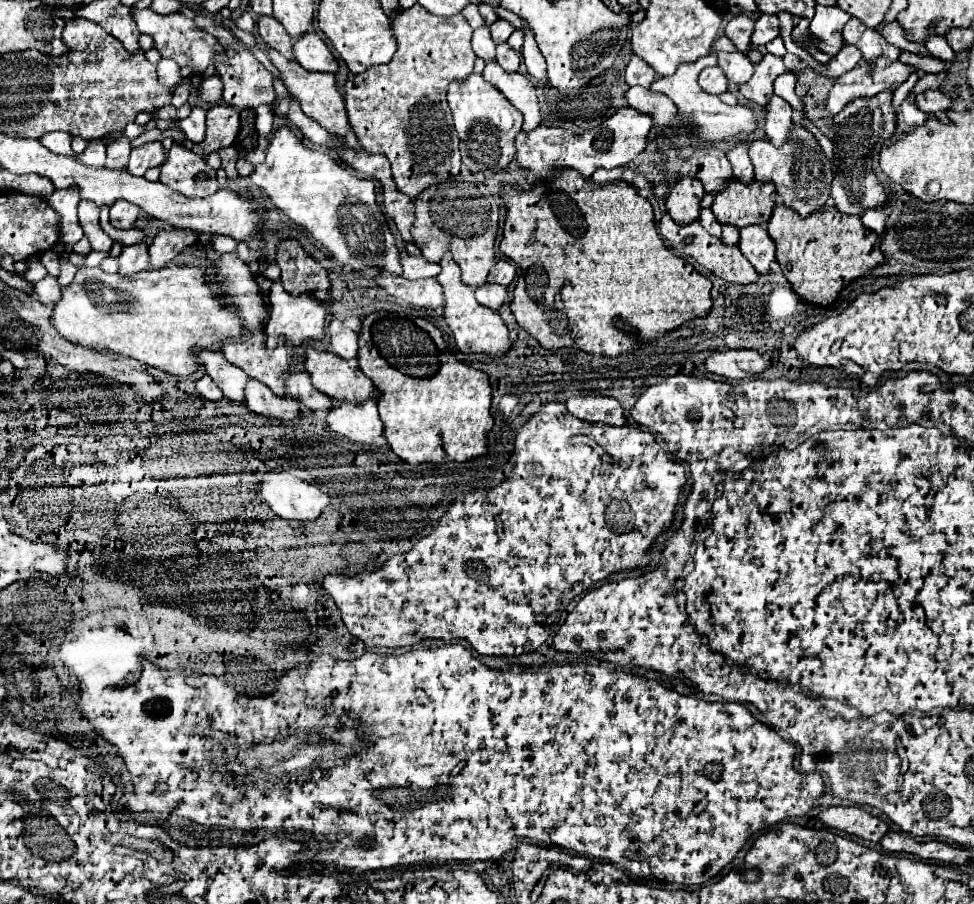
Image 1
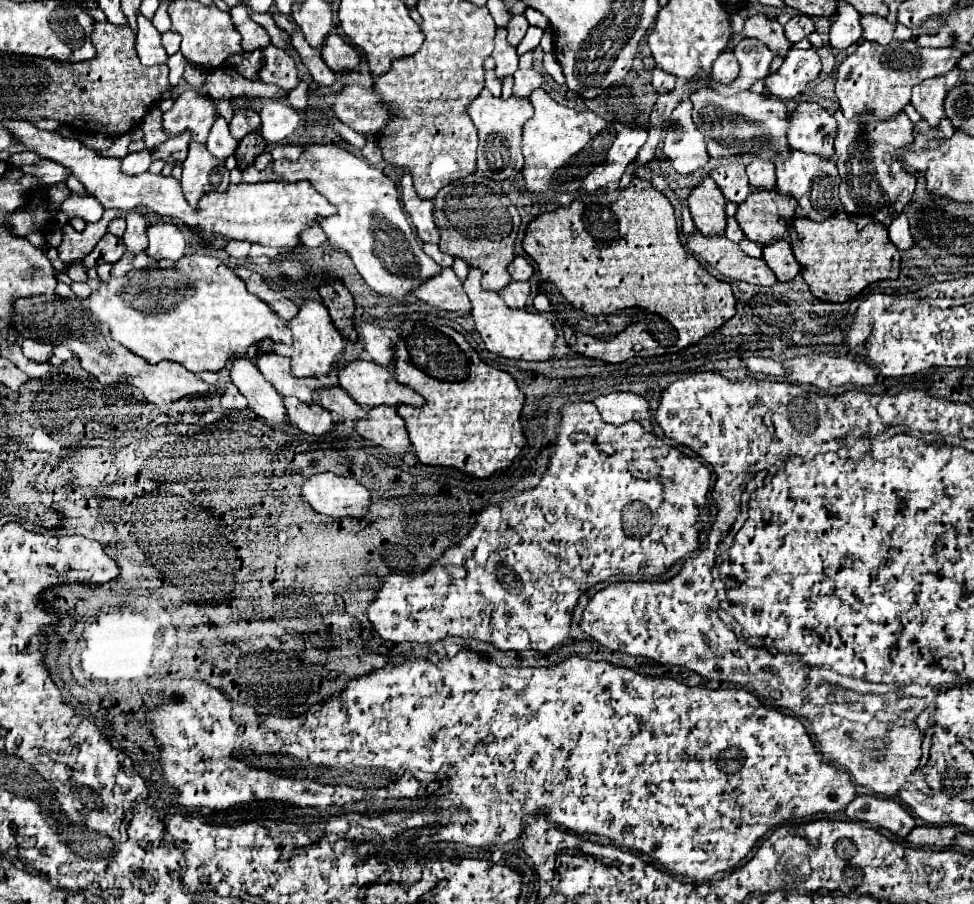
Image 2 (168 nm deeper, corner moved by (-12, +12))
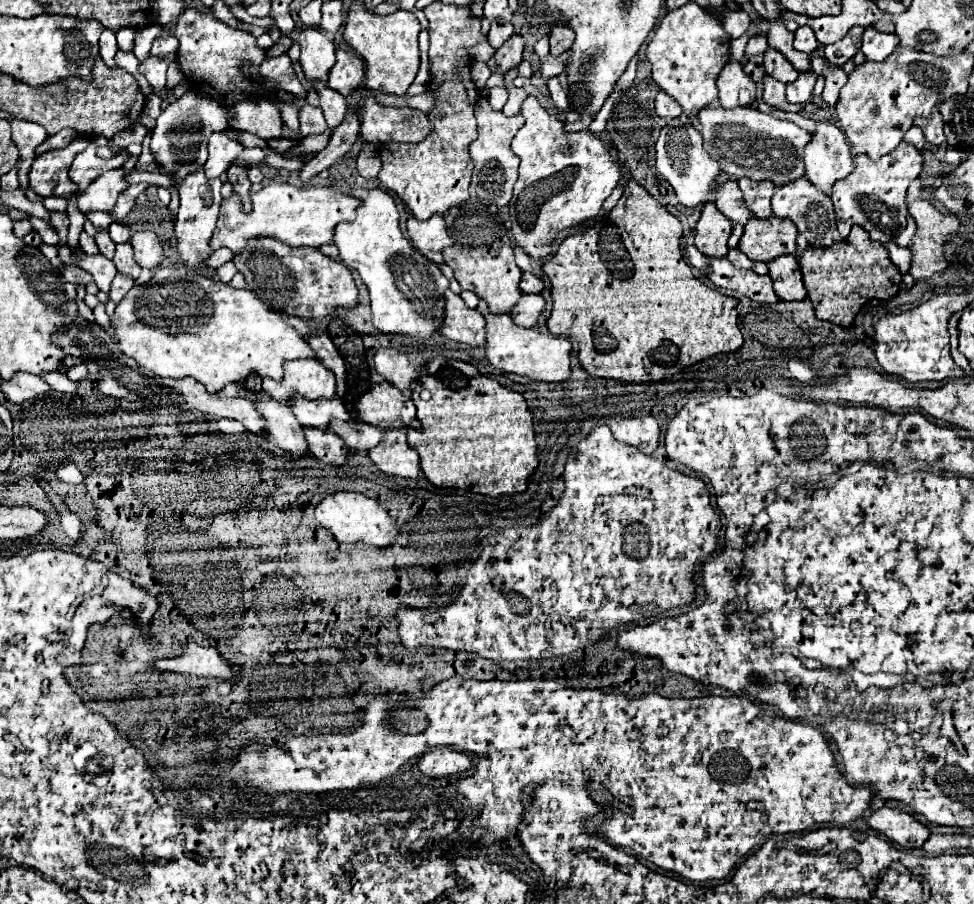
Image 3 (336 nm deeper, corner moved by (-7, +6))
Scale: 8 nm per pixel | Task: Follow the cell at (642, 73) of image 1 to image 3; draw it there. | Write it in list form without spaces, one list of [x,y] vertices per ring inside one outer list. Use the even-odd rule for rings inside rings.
[[[664,90],[658,92],[654,104],[656,104],[658,116],[662,116],[662,118],[678,118],[682,114],[680,104],[676,104],[676,100],[672,100],[672,96],[668,96]]]

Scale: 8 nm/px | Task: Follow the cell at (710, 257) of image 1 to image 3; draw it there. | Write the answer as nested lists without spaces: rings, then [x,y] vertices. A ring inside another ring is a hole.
[[[726,256],[724,258],[708,258],[706,276],[720,288],[736,290],[759,304],[773,304],[779,300],[772,288],[770,276],[760,276],[752,270],[736,268]]]

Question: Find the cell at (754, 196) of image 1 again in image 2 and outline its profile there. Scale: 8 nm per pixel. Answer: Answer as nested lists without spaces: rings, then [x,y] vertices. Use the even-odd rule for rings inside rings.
[[[775,190],[773,194],[749,194],[749,200],[745,200],[739,210],[737,210],[737,222],[741,226],[741,230],[745,232],[745,236],[751,242],[757,242],[761,246],[769,246],[777,240],[783,240],[789,232],[789,224],[795,218],[795,208],[797,208],[797,200],[795,198],[781,198]]]

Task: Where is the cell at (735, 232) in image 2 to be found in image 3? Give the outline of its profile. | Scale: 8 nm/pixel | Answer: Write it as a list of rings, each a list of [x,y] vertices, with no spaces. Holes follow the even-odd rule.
[[[730,248],[728,252],[728,260],[738,266],[738,268],[744,268],[744,270],[752,270],[752,260],[748,260],[738,248]]]

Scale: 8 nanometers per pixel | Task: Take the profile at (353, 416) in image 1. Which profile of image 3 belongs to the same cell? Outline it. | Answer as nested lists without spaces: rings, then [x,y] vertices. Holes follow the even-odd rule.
[[[386,428],[384,440],[368,450],[370,460],[378,466],[380,472],[402,478],[420,478],[418,454],[406,442],[404,428]]]

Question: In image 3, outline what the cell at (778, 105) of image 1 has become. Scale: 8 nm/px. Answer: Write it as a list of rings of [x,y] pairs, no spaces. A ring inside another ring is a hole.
[[[816,122],[816,132],[804,148],[804,164],[806,178],[818,190],[830,194],[832,184],[854,170],[844,132],[832,122]]]

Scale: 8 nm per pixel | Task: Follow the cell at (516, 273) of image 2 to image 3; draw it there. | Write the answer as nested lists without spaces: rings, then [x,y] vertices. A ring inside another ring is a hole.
[[[524,272],[522,274],[522,280],[520,280],[520,290],[522,292],[532,292],[532,294],[540,294],[544,288],[542,280],[530,272]]]

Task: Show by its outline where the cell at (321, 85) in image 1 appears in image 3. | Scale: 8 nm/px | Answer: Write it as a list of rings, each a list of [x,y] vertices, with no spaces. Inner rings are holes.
[[[372,96],[366,98],[362,108],[356,108],[362,118],[360,136],[370,144],[396,142],[420,142],[430,132],[430,122],[422,110],[416,108],[386,108]]]

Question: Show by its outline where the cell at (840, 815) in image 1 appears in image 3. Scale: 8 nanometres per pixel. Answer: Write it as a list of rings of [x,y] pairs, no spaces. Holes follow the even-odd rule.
[[[886,806],[880,810],[870,810],[864,820],[870,828],[882,832],[902,848],[922,848],[924,840],[930,836],[928,828],[914,820],[910,814]]]

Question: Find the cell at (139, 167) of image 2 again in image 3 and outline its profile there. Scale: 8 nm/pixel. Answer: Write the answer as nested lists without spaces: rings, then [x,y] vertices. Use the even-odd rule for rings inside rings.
[[[114,168],[104,172],[102,176],[98,176],[98,180],[94,180],[84,194],[78,198],[78,208],[82,212],[88,210],[102,210],[102,212],[112,212],[116,198],[130,186],[128,184],[128,170],[122,168]]]

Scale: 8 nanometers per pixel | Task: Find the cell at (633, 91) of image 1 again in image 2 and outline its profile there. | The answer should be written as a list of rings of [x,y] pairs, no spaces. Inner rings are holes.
[[[689,100],[681,102],[673,110],[673,114],[671,114],[671,124],[667,126],[665,140],[663,140],[663,154],[671,162],[673,170],[679,172],[679,174],[693,174],[697,170],[703,170],[705,164],[709,162],[709,152],[707,152],[707,146],[705,146],[705,136],[697,130],[697,126],[695,126],[695,122],[691,118],[691,112],[693,112],[693,104]]]

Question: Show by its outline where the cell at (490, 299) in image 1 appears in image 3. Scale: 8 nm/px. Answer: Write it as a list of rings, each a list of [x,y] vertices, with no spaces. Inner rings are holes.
[[[522,294],[516,308],[510,312],[510,316],[518,326],[534,328],[538,314],[544,310],[544,306],[546,306],[546,302],[540,294]]]

